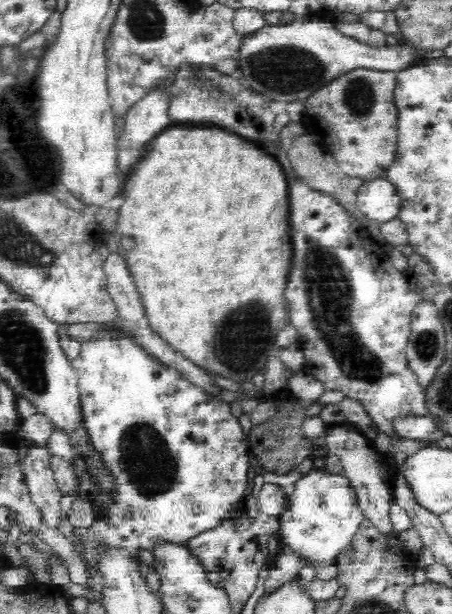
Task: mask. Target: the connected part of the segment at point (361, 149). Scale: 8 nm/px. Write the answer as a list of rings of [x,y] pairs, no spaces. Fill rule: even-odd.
[[[357,69],[334,79],[329,85],[314,91],[303,101],[305,106],[304,122],[325,150],[333,157],[341,170],[351,178],[369,181],[375,177],[386,177],[389,167],[396,159],[397,112],[393,103],[396,74]]]

